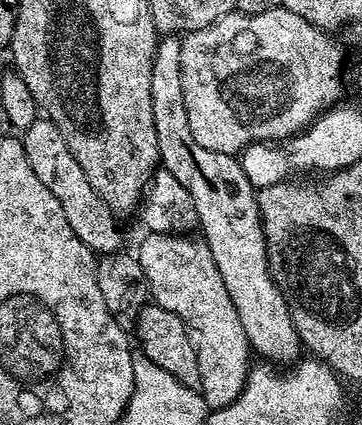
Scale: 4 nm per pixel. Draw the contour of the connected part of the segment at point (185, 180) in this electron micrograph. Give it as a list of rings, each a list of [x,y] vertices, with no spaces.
[[[164,37],[157,42],[154,65],[150,69],[150,101],[154,105],[154,131],[158,133],[160,163],[163,170],[178,177],[186,189],[192,210],[196,212],[199,234],[208,244],[218,273],[222,273],[234,309],[238,309],[249,347],[269,364],[295,364],[301,358],[302,344],[292,320],[292,308],[268,271],[268,246],[256,200],[257,188],[246,177],[237,156],[205,149],[198,145],[194,133],[190,133],[190,120],[186,118],[182,97],[181,61],[179,38]]]

